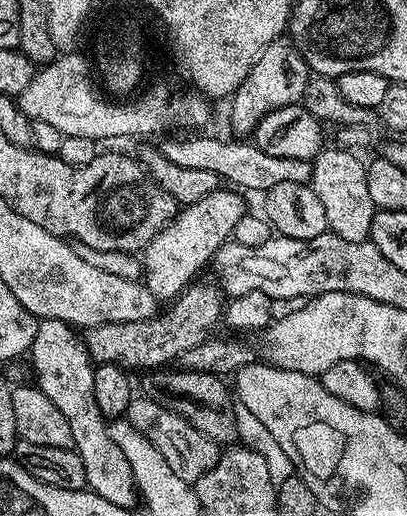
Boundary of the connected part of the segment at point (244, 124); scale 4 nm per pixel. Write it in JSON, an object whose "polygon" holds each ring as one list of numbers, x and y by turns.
{"polygon":[[279,37,256,57,256,65,244,77,244,81,234,90,232,101,232,125,229,130,238,137,253,136,256,125,268,113,272,113,281,107,287,107,293,103,301,103,308,81,312,78,312,72,307,63,302,60,302,55,294,48,293,42]]}

